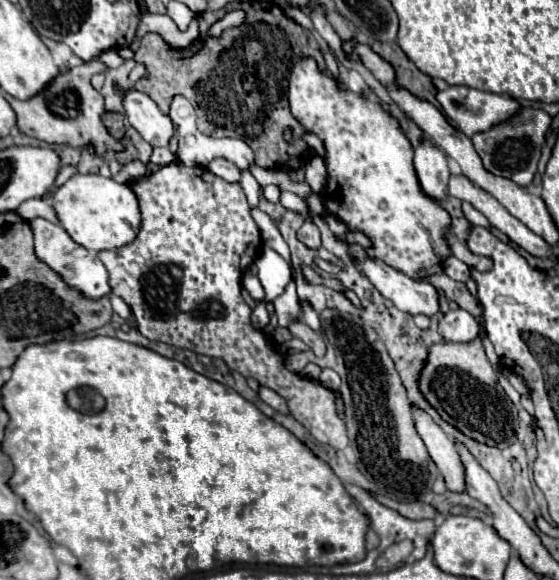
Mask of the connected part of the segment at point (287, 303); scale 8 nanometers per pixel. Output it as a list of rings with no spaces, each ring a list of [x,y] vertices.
[[[291,281],[285,287],[285,293],[279,295],[273,303],[275,303],[275,311],[277,311],[281,327],[287,327],[293,321],[299,321],[299,297],[295,291],[295,281]]]

